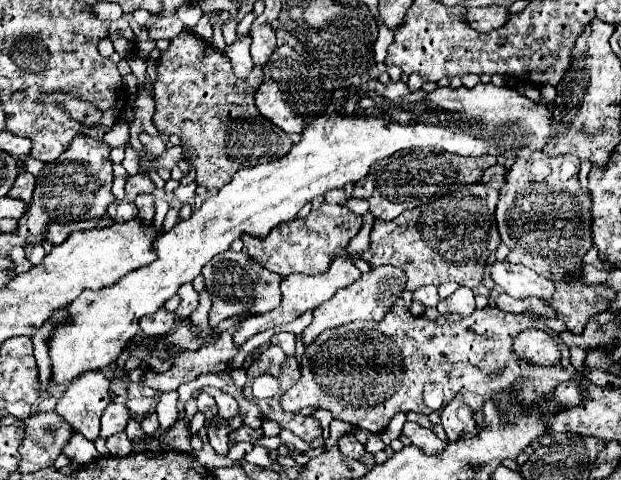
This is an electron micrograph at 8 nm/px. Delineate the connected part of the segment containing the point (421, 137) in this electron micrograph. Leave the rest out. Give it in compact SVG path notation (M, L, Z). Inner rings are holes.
M478 83L474 89L450 89L442 87L430 93L430 103L442 109L442 117L450 117L452 123L436 121L436 123L424 123L422 119L412 123L396 123L386 117L364 117L354 115L352 111L344 111L344 103L338 103L338 91L334 93L334 99L330 103L330 115L320 115L314 119L312 125L306 127L302 133L302 140L293 145L292 151L276 161L254 165L254 167L242 167L228 185L224 185L216 195L208 197L198 211L192 213L188 221L182 221L174 225L168 233L160 233L154 241L156 261L140 267L138 271L130 271L124 275L118 283L110 287L102 287L98 291L82 291L74 301L66 305L68 317L60 323L60 327L54 327L54 333L50 335L48 351L52 359L52 381L56 383L70 383L72 379L80 377L88 371L102 371L104 367L116 363L120 353L126 349L126 345L138 335L138 321L144 315L156 313L162 303L176 295L178 287L182 283L192 283L196 275L200 275L202 267L218 253L224 253L230 249L232 241L242 237L244 233L250 233L254 237L266 237L276 225L294 219L298 211L304 207L304 203L312 201L316 195L324 195L332 189L342 189L346 183L356 183L364 179L372 167L374 161L390 157L396 151L404 151L410 147L438 147L448 153L464 155L464 157L484 157L484 155L504 155L512 159L530 159L530 153L536 149L542 149L546 141L550 141L550 121L552 111L548 111L544 105L530 101L528 97L520 95L514 89L508 87L496 87L492 83L484 85Z

